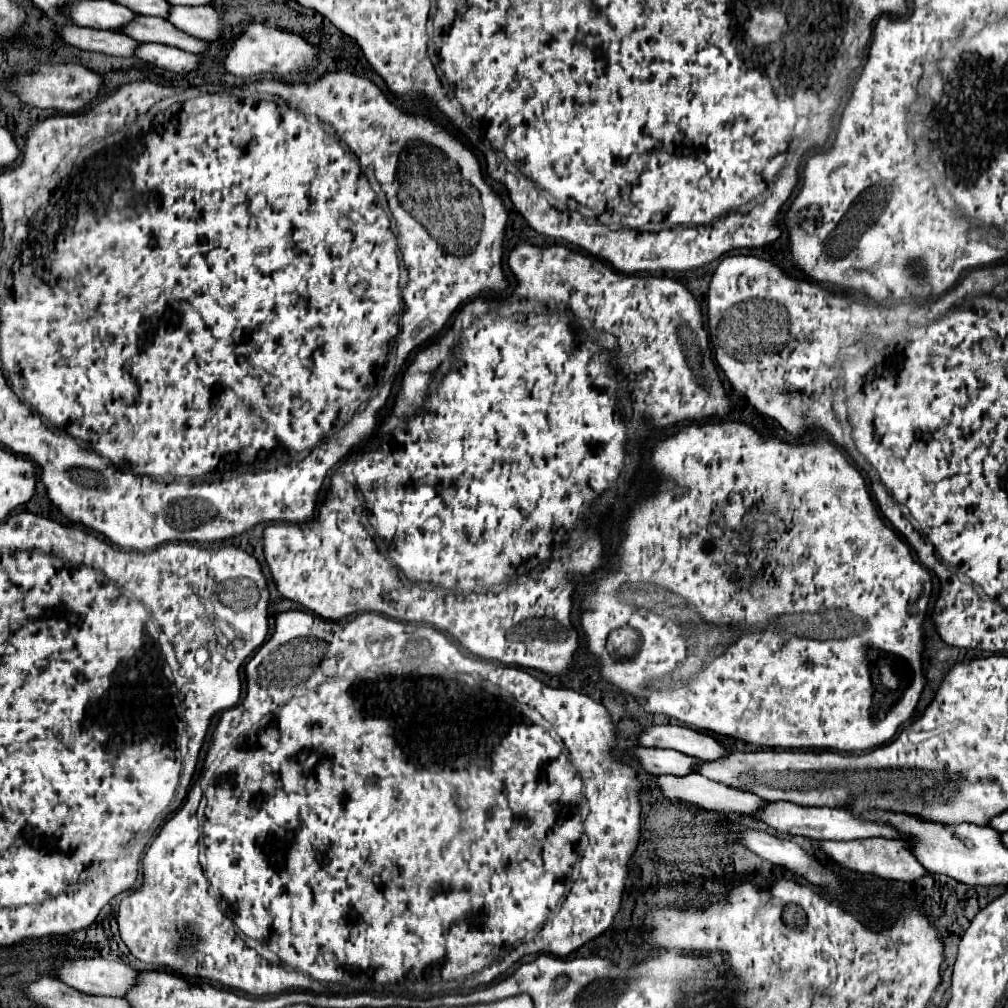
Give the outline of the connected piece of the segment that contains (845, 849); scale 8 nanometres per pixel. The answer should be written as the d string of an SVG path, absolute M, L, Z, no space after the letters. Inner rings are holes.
M865 838L865 840L819 840L819 848L843 868L863 872L863 874L877 874L885 880L903 880L915 882L919 876L927 874L927 870L911 856L909 844L901 840L887 840L887 838Z

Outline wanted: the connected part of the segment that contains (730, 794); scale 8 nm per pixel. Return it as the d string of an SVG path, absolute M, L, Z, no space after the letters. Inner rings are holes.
M661 774L661 776L655 776L655 784L657 784L659 792L661 792L665 798L669 798L671 802L693 804L693 806L699 806L699 808L709 810L709 812L753 814L753 812L765 802L765 800L761 800L759 796L755 796L755 794L751 794L751 792L743 792L743 790L737 790L737 788L729 788L729 786L725 786L725 784L707 780L705 776L697 776L697 774L685 774L685 776Z

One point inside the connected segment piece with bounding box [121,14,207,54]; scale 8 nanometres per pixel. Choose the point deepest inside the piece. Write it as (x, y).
(142, 28)

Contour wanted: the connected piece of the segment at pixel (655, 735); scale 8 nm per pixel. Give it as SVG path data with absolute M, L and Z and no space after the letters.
M661 724L661 726L647 726L639 734L641 746L651 748L673 748L677 752L683 752L687 756L695 758L719 758L725 756L727 750L711 736L687 728L687 726L673 726L673 724Z

